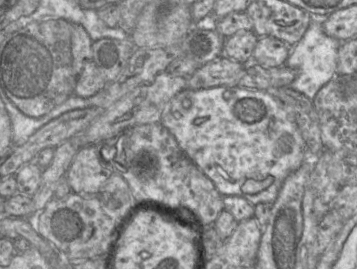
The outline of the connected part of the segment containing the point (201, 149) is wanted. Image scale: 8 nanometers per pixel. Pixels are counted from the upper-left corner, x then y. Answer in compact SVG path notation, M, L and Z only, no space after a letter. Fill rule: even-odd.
M216 86L185 89L167 104L160 122L174 136L186 156L214 183L222 196L240 196L251 204L274 203L285 178L306 159L306 143L286 108L272 92Z

